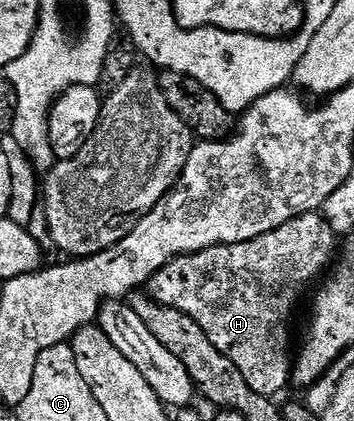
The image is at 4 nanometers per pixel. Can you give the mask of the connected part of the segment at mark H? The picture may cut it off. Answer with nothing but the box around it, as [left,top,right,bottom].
[147,213,335,397]

